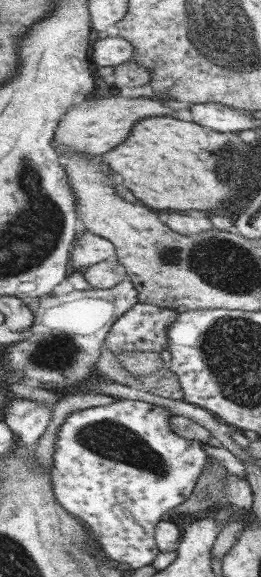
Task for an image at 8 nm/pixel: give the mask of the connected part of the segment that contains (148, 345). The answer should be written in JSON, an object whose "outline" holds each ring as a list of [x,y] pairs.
{"outline":[[[145,303],[135,304],[114,321],[114,325],[110,328],[109,335],[104,342],[105,347],[112,354],[120,351],[163,353],[163,350],[167,349],[166,333],[169,331],[170,324],[175,322],[175,317],[177,317],[177,313],[171,309],[163,309],[155,305],[146,305]]]}

